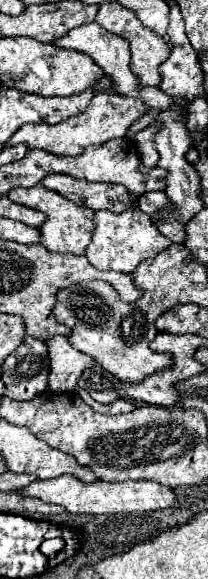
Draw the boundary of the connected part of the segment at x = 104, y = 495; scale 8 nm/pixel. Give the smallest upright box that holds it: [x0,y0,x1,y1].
[18,475,174,513]

